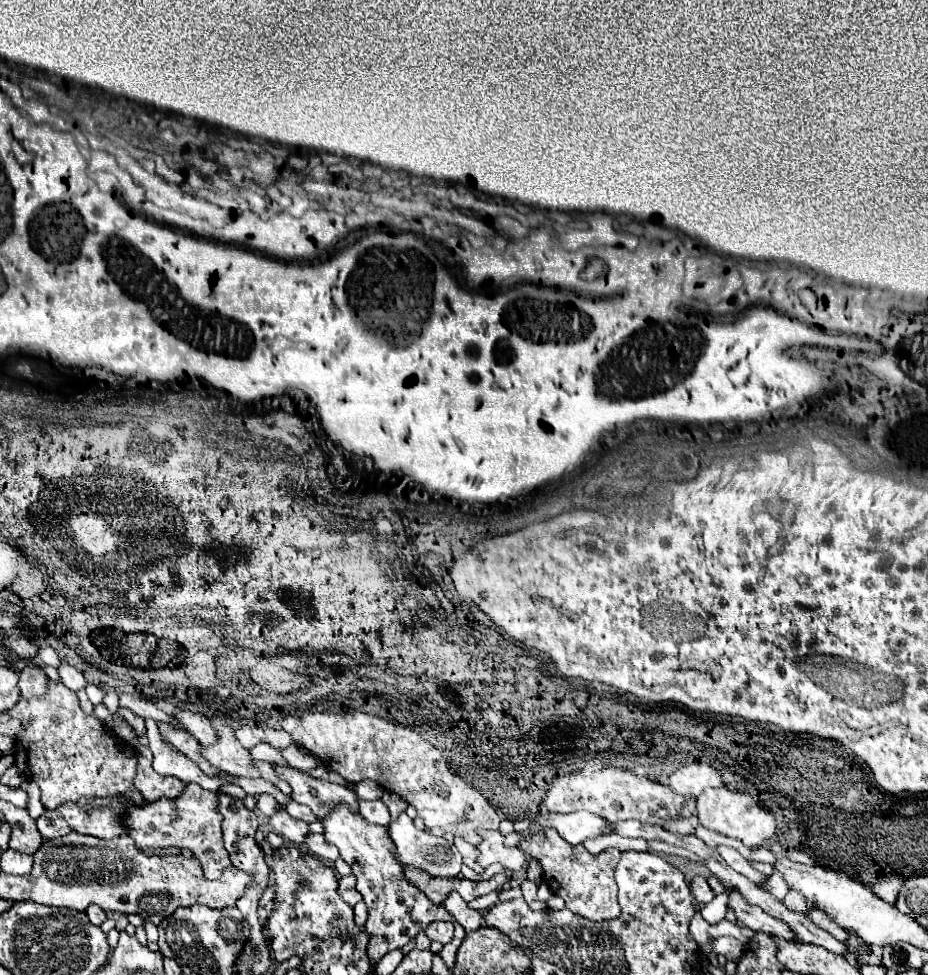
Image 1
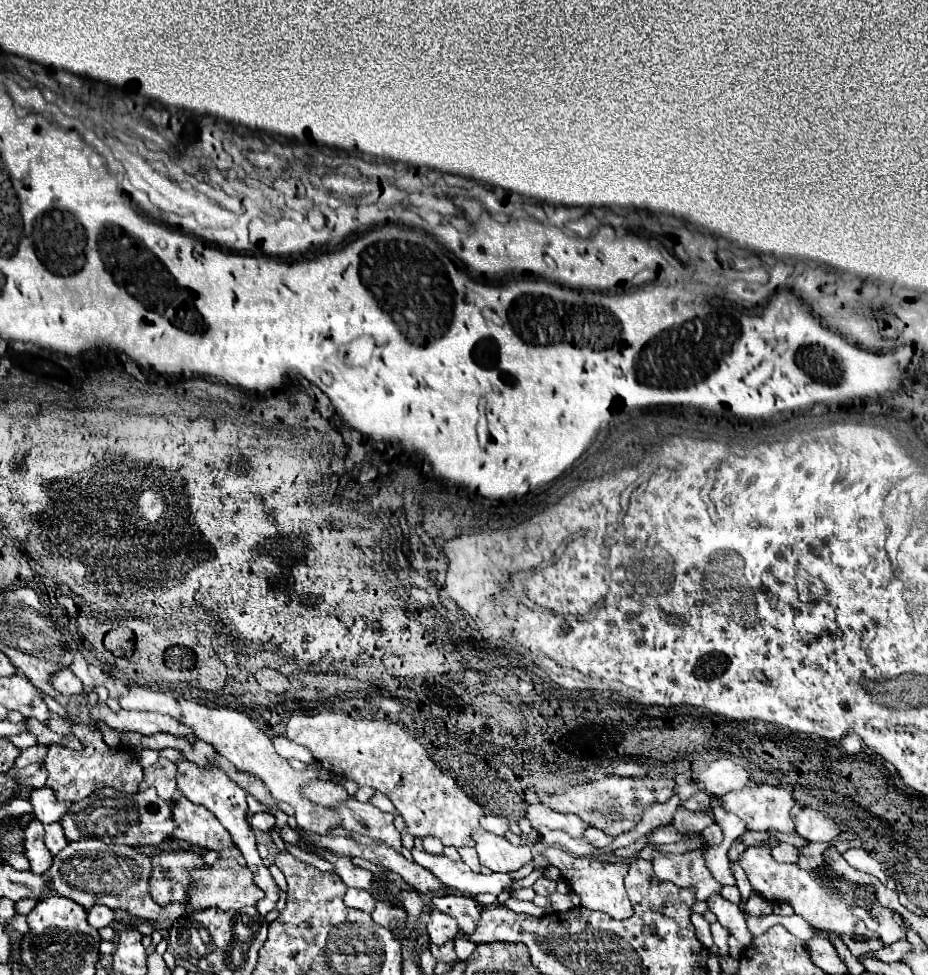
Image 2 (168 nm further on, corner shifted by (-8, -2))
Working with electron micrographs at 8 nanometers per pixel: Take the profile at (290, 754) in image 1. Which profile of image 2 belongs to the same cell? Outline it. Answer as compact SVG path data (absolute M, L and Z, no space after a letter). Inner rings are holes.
M180 700L180 708L182 708L182 718L180 718L180 722L192 726L194 732L196 732L196 736L198 736L202 742L210 744L220 756L228 758L238 770L246 770L246 772L252 772L252 774L256 774L258 778L262 778L264 784L268 786L270 794L272 794L278 802L286 802L286 804L290 804L290 806L296 810L298 828L302 828L302 830L312 830L314 834L326 834L330 828L334 828L334 826L338 824L338 818L336 818L330 810L326 810L326 808L322 808L322 806L318 806L318 804L312 804L310 800L306 800L306 798L300 794L300 788L302 788L308 780L318 778L316 772L314 772L314 768L312 768L312 764L310 764L310 768L304 770L304 772L292 770L292 766L288 764L288 760L276 754L276 750L274 750L274 746L272 746L272 740L270 740L264 732L260 732L260 730L252 724L252 720L250 720L248 716L244 716L244 714L240 714L238 710L232 710L232 708L208 708L208 706L200 706L200 704L192 702L192 700Z

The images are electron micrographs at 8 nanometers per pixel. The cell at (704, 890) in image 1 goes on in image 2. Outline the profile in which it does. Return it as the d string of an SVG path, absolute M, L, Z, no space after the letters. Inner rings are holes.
M716 894L716 896L708 898L708 908L710 908L710 912L714 912L718 916L718 922L724 928L728 928L730 934L734 934L738 938L738 942L742 946L752 942L752 934L748 932L744 916L736 904L732 904L732 902L724 900L720 894Z

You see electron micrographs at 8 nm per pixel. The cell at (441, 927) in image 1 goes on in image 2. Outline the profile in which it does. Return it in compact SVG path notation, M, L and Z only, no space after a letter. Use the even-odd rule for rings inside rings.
M432 910L430 912L430 922L428 922L430 942L434 942L434 944L446 944L446 942L456 938L458 930L460 928L458 928L456 920L452 920L450 916L444 916L444 912L440 912L440 910Z

